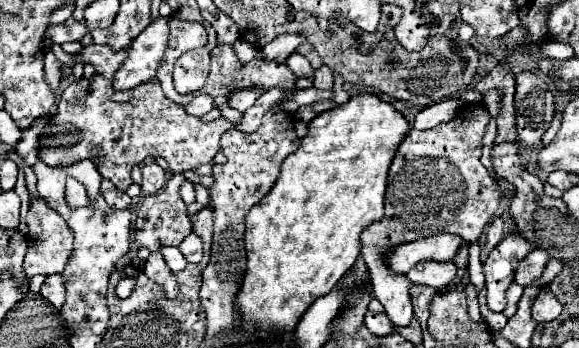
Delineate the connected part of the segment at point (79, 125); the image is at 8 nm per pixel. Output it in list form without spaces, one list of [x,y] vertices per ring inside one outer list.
[[[95,75],[93,81],[87,81],[85,77],[79,81],[73,81],[61,95],[59,103],[57,103],[57,113],[55,117],[49,119],[49,125],[43,129],[43,133],[39,135],[39,157],[43,159],[43,163],[47,165],[73,165],[77,161],[89,159],[91,157],[91,149],[93,147],[101,147],[99,153],[99,163],[97,169],[103,175],[103,179],[109,179],[115,183],[115,187],[119,191],[127,191],[127,187],[133,183],[131,179],[131,169],[139,163],[143,163],[143,159],[149,157],[163,157],[169,163],[169,169],[173,173],[183,173],[187,169],[195,169],[201,163],[213,163],[215,153],[219,151],[219,139],[227,129],[233,129],[235,125],[227,119],[221,117],[221,121],[213,121],[213,123],[203,123],[199,117],[191,117],[185,113],[185,109],[173,101],[169,101],[159,83],[147,81],[143,85],[137,85],[133,89],[135,97],[129,103],[115,103],[111,101],[111,95],[115,93],[111,81],[107,81],[105,77]]]

